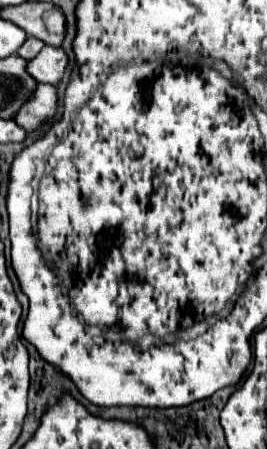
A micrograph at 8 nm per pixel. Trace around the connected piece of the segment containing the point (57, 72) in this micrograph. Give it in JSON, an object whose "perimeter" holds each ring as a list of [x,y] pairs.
{"perimeter":[[[46,45],[34,59],[26,63],[26,71],[36,83],[56,85],[62,79],[66,63],[68,63],[68,57],[60,47]]]}

